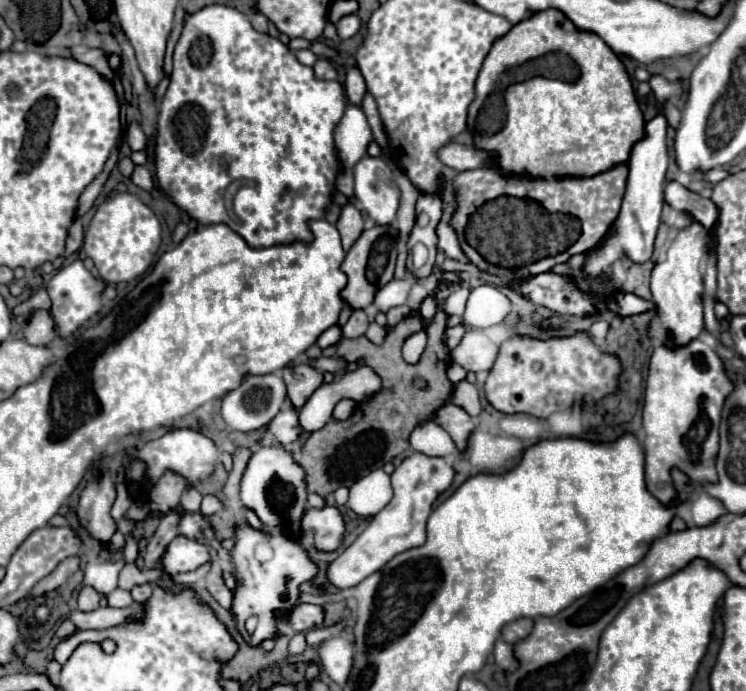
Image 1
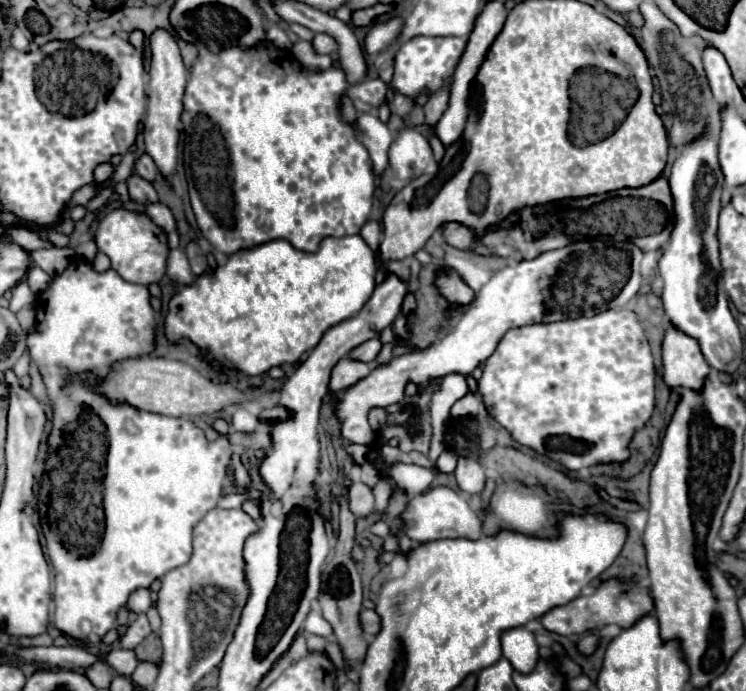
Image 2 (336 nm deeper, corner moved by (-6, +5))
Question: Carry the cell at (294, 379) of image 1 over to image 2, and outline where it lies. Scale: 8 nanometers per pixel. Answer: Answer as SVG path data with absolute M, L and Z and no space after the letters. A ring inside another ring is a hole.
M372 339L372 341L366 341L364 345L358 345L356 349L350 351L350 359L354 361L362 361L362 363L372 363L376 359L376 353L380 351L380 341L378 339Z

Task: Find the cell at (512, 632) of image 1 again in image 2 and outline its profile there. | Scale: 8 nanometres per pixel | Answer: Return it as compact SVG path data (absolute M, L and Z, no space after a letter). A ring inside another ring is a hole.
M604 581L596 593L588 595L588 597L576 597L574 601L554 607L548 613L544 613L540 617L540 623L546 631L558 633L558 635L580 635L584 633L584 629L602 629L608 623L616 623L620 627L624 625L632 625L632 621L636 621L636 617L640 617L640 613L652 613L652 599L648 597L646 589L624 589L624 593L620 593L620 583L618 581Z

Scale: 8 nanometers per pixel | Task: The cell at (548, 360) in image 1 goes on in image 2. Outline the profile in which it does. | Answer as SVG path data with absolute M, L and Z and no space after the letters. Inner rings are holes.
M608 309L608 311L598 313L594 317L564 319L564 321L556 321L556 323L536 323L536 325L510 329L500 339L496 351L486 359L482 379L478 381L478 393L482 395L482 401L484 401L486 409L488 409L488 413L506 431L510 431L514 441L518 441L520 445L532 447L536 453L542 453L548 459L558 461L558 463L562 463L568 469L580 469L580 467L590 467L590 465L596 465L596 463L628 459L628 441L632 439L632 433L636 429L640 429L650 419L652 409L654 409L654 361L652 361L650 345L648 345L648 341L644 337L644 329L638 323L636 315L632 311L628 311L628 309L620 309L620 311Z

